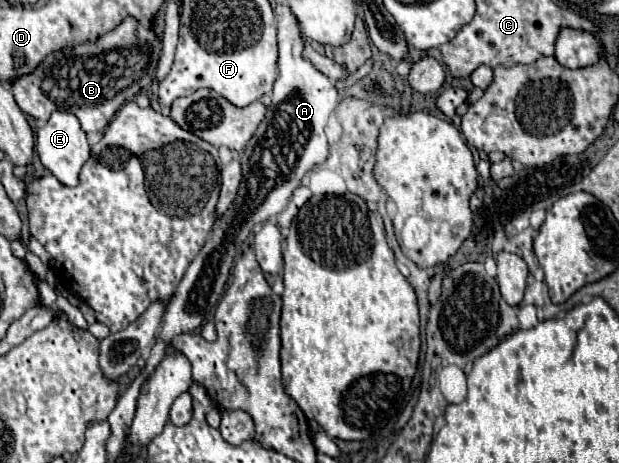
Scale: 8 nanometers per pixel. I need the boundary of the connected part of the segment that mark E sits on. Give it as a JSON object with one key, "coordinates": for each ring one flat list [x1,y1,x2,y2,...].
{"coordinates":[[53,112,51,118,43,126,37,128,35,150,41,158,41,164,65,186,77,186,79,184,79,172,91,156,85,132,81,130,79,120,69,112]]}

